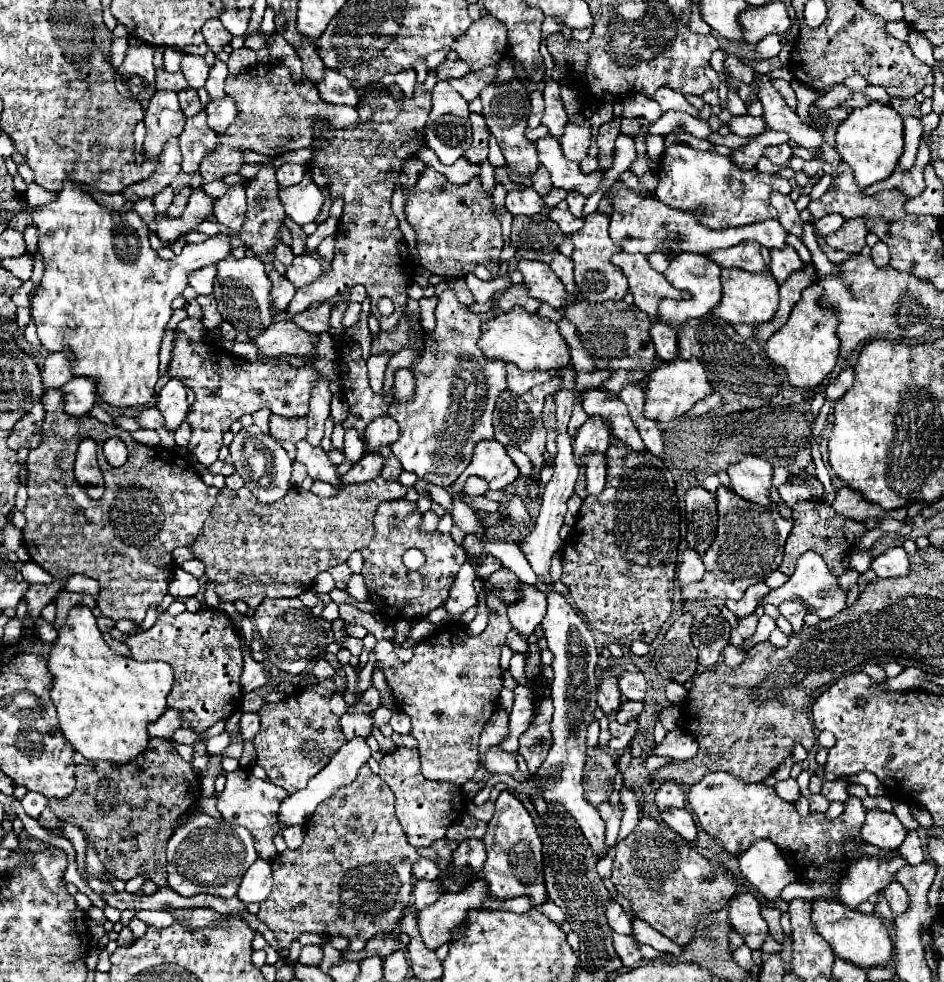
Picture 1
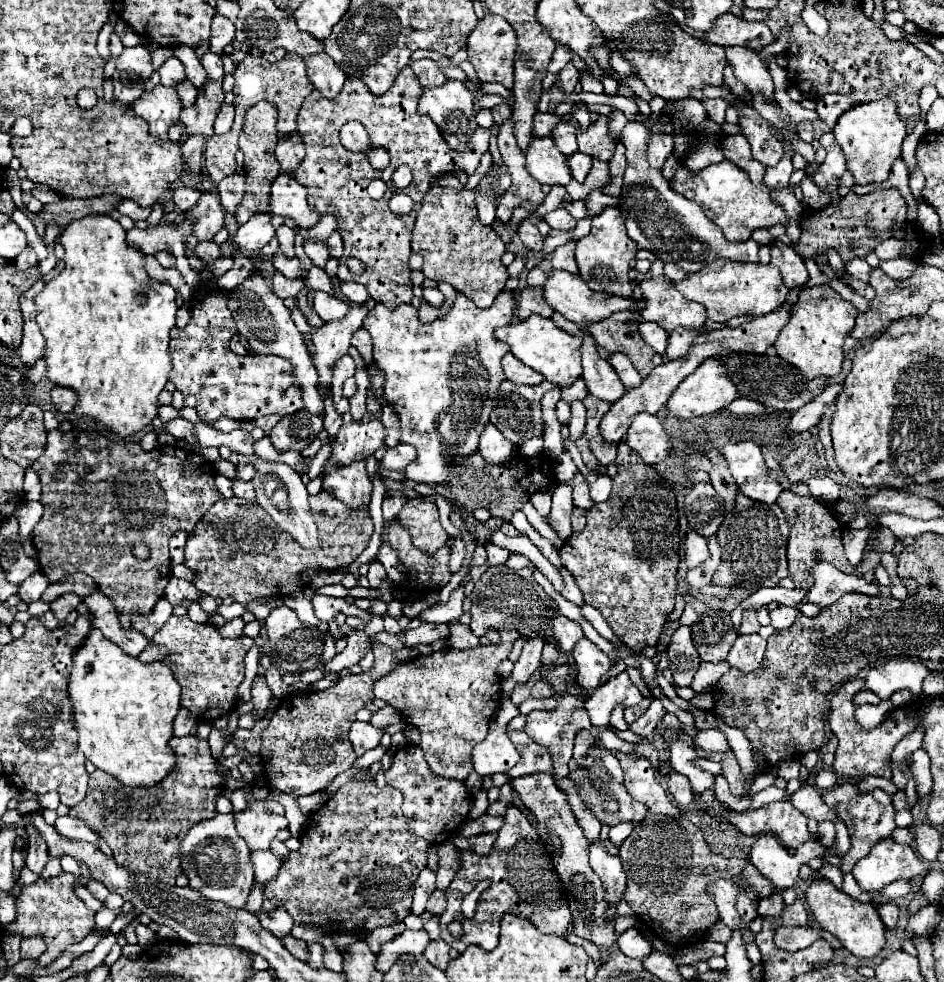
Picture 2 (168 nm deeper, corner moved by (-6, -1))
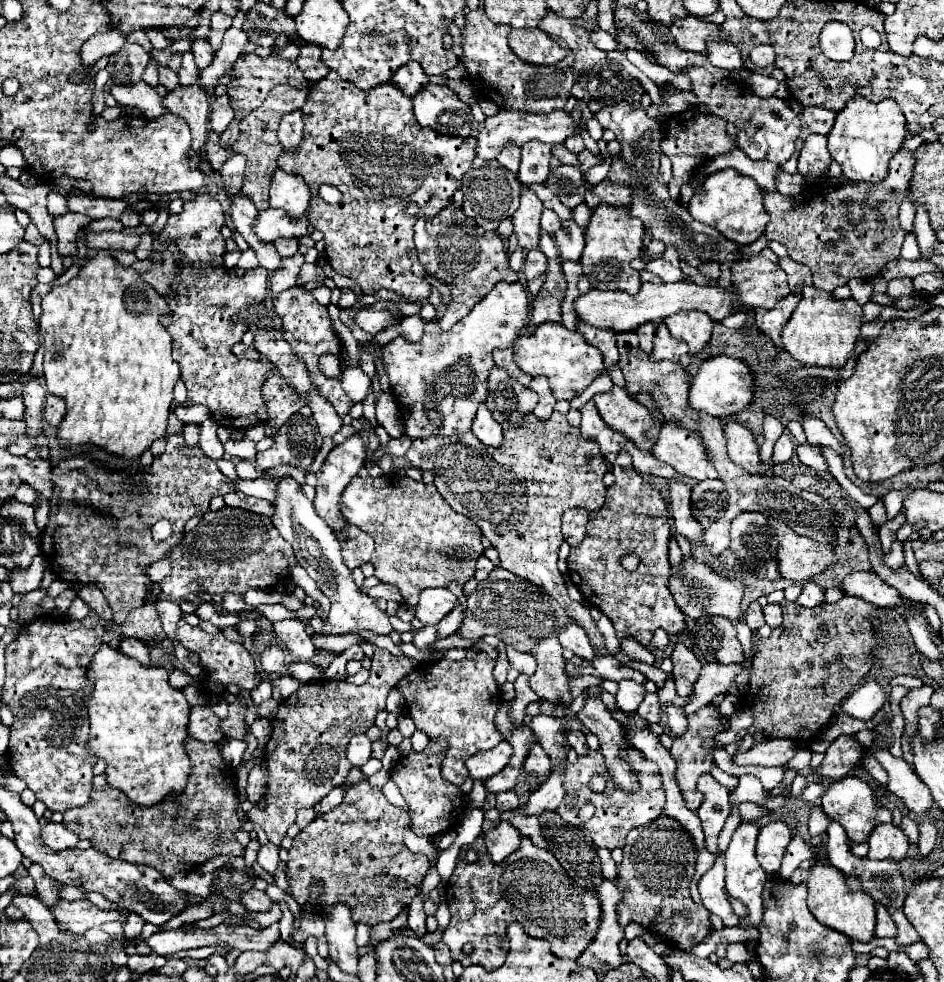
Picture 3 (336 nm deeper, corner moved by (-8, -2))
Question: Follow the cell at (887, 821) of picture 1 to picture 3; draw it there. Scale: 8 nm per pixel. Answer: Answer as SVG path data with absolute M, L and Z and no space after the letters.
M843 777L843 779L831 783L821 799L823 799L823 803L821 803L823 811L831 819L835 819L835 821L839 821L843 825L849 841L853 841L853 843L865 843L875 825L889 823L893 819L893 815L891 815L891 811L887 807L877 805L873 787L869 783L857 779L857 777Z

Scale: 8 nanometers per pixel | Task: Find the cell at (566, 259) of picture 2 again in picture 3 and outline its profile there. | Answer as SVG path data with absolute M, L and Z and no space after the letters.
M567 219L561 223L561 229L553 235L559 251L561 251L561 259L569 259L569 261L579 261L581 253L583 253L583 245L585 245L585 237L583 237L583 229Z

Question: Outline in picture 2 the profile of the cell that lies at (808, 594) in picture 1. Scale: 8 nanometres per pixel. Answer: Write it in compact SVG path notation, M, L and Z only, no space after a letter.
M817 562L811 568L811 574L815 582L809 588L809 594L805 596L803 602L813 602L821 608L835 604L841 596L849 592L861 592L861 594L871 594L871 596L879 594L879 588L873 582L867 582L855 574L845 574L829 562Z

